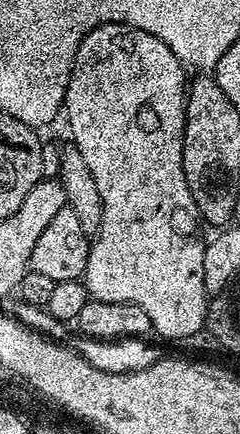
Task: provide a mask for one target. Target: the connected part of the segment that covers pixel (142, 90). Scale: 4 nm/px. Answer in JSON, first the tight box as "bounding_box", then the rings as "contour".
{"bounding_box":[63,25,209,342],"contour":[[[99,25],[81,43],[81,47],[75,53],[75,62],[69,75],[69,87],[65,91],[63,109],[65,117],[67,113],[67,125],[71,128],[70,140],[77,151],[81,153],[85,164],[89,167],[90,175],[97,183],[97,189],[101,195],[103,204],[103,219],[100,229],[91,241],[91,250],[87,256],[87,269],[83,272],[82,280],[85,282],[88,294],[94,300],[105,303],[133,303],[145,311],[151,320],[151,328],[157,334],[168,337],[171,341],[186,342],[194,332],[201,331],[207,323],[207,309],[209,294],[205,287],[205,237],[199,234],[201,218],[197,207],[193,203],[193,195],[189,191],[189,183],[185,183],[185,171],[183,170],[183,128],[185,127],[185,110],[187,110],[188,82],[183,82],[184,66],[153,35],[149,35],[140,29],[134,29],[128,25]]]}

